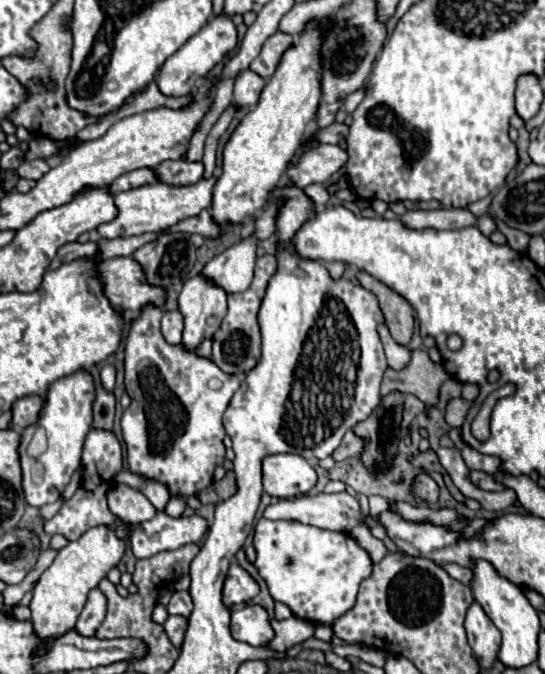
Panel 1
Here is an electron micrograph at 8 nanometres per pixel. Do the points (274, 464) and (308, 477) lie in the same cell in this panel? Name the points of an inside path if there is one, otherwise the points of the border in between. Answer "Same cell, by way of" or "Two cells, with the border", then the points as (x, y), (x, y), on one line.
Same cell, by way of (292, 473)

